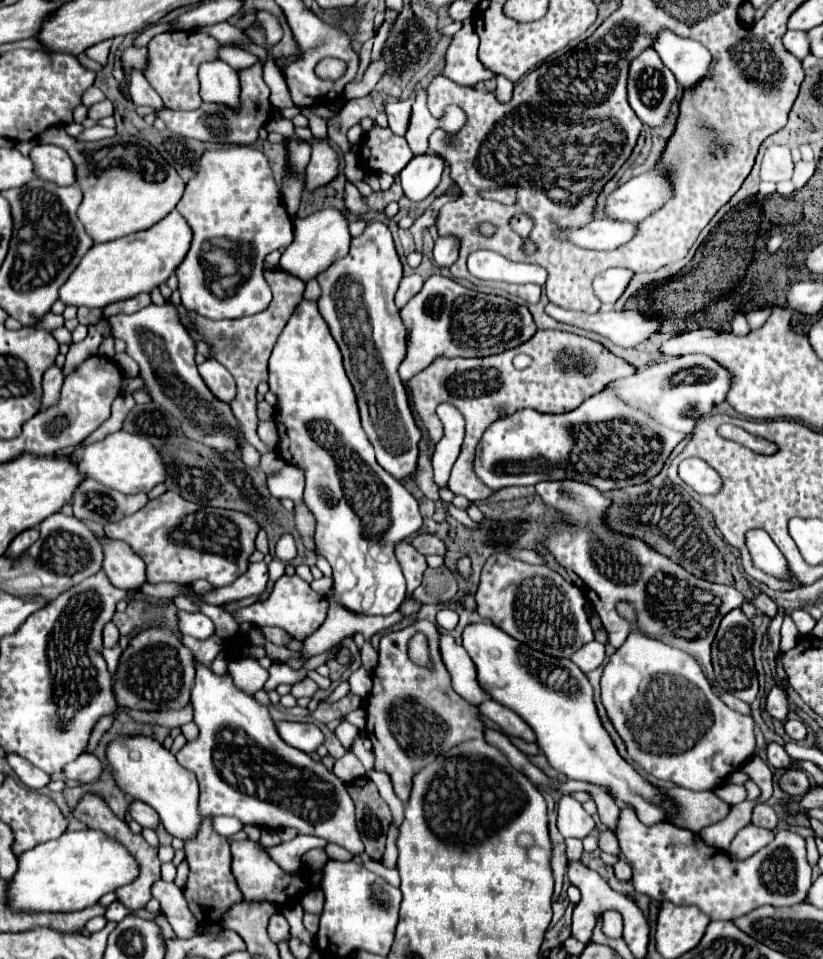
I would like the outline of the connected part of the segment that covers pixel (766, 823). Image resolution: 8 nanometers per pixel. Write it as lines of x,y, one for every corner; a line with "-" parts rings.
757,804
753,808
753,824
761,828
771,828
771,822
779,822
775,810
769,804

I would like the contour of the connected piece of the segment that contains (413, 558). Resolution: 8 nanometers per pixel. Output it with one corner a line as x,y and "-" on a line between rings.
399,542
399,546
395,548
395,554
397,554
397,560
401,564
403,576
407,580
407,594
411,594
421,584
423,572
427,570
425,556
419,554
409,542

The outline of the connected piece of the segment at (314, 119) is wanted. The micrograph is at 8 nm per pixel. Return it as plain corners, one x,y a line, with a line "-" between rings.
299,108
299,110
301,110
301,114
309,120
309,128
311,128
311,132
313,132
313,136
315,136
315,138
325,138
325,136
327,136
327,120
323,120
323,118
319,118
317,114
313,114
311,108

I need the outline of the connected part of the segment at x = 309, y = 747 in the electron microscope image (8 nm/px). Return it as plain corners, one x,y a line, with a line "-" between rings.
277,722
277,734
289,746
313,754
317,746
323,744
323,732
315,724
299,724
299,722

